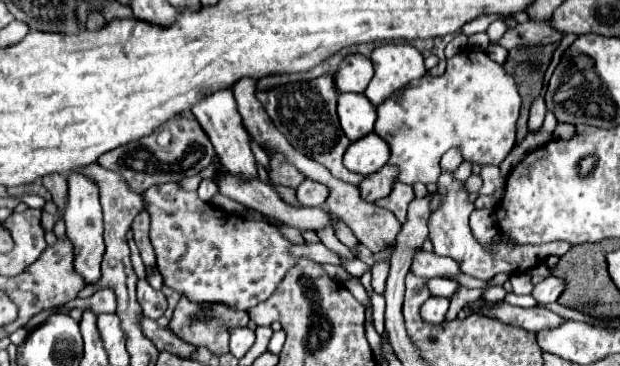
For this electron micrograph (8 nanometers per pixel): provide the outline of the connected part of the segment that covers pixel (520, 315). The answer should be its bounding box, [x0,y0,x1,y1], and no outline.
[479,303,567,331]

